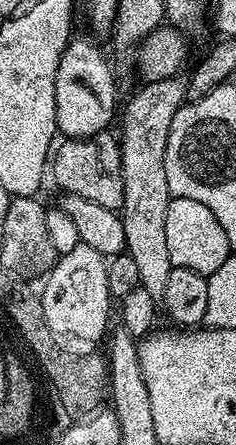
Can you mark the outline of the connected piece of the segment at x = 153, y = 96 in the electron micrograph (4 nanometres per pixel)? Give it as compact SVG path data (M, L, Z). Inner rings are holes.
M180 76L150 81L130 99L119 115L121 166L123 167L123 203L119 210L125 236L125 252L135 259L141 288L158 299L167 287L167 275L174 269L167 255L167 207L171 194L167 187L167 135L175 111L187 101L187 85Z

